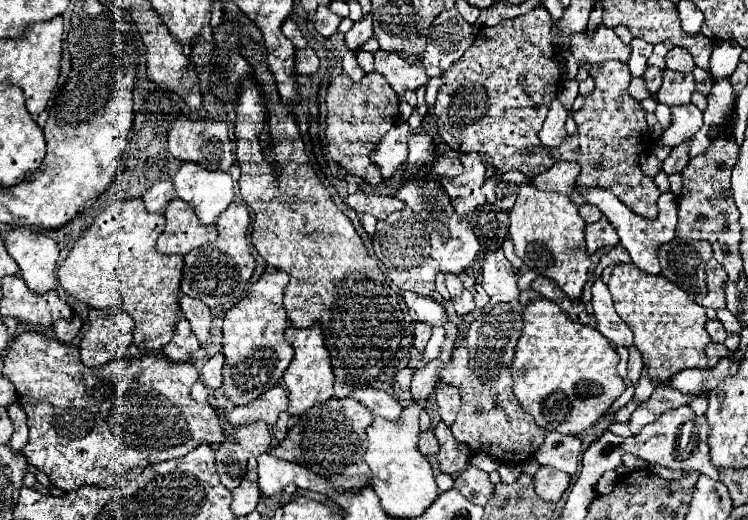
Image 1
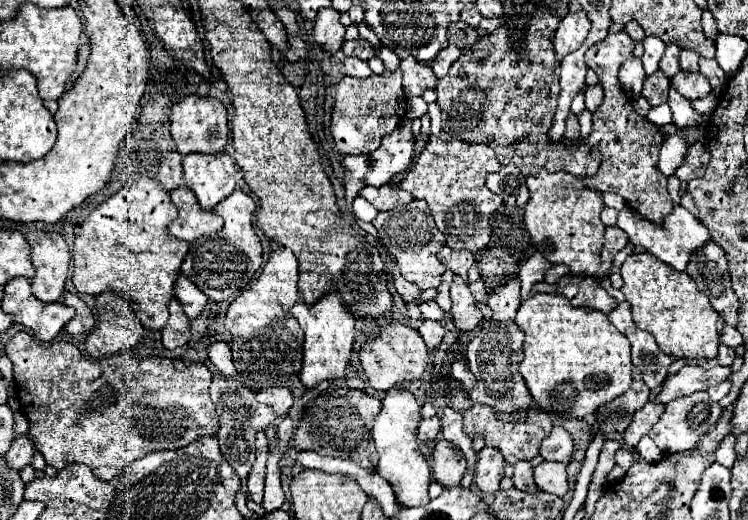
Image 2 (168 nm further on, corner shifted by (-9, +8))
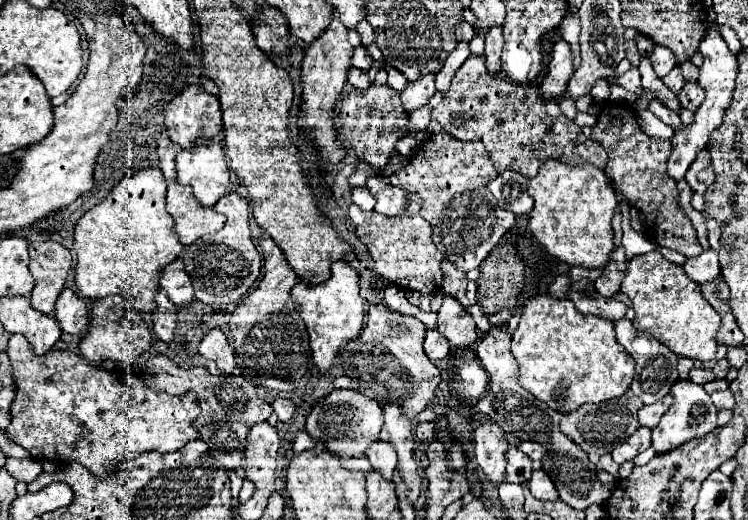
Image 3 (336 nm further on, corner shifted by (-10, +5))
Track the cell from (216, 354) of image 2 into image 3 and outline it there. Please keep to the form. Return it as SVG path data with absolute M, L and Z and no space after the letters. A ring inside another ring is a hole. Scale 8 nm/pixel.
M210 329L204 339L198 345L198 353L204 355L206 359L214 361L216 367L224 373L234 373L236 369L236 355L232 351L232 347L228 345L226 335L222 333L222 329Z

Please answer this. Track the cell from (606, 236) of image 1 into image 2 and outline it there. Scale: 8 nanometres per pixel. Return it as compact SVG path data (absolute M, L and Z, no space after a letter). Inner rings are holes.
M607 226L605 228L605 242L603 242L603 250L601 250L601 268L597 276L605 276L609 272L609 266L613 262L615 252L619 252L621 248L627 246L627 234L617 228L617 226Z

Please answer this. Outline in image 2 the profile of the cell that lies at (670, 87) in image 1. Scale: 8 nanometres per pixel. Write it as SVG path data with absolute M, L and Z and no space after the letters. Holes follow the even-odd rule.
M679 70L671 78L671 86L675 90L679 90L683 96L687 96L689 100L703 98L703 96L707 96L711 92L709 80L701 72L683 72L683 70Z

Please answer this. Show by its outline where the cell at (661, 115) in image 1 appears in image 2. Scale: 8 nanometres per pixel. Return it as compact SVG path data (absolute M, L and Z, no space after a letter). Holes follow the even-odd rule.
M659 104L655 108L651 108L651 112L647 114L647 120L653 120L653 124L657 126L663 126L663 124L669 124L671 122L671 108L669 104Z

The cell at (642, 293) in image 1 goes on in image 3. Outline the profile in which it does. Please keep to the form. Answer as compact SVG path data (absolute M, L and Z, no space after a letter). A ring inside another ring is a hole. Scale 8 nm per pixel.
M660 251L632 257L628 261L628 273L622 281L622 293L634 305L634 327L642 333L650 333L678 357L710 361L716 357L716 333L722 317L702 297L700 285L692 283L682 267L664 259Z

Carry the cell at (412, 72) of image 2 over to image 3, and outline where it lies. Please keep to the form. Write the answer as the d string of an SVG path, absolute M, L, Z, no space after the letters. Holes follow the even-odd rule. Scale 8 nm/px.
M424 75L416 83L408 83L406 91L402 91L402 107L412 113L424 105L428 105L430 97L436 93L434 75Z

